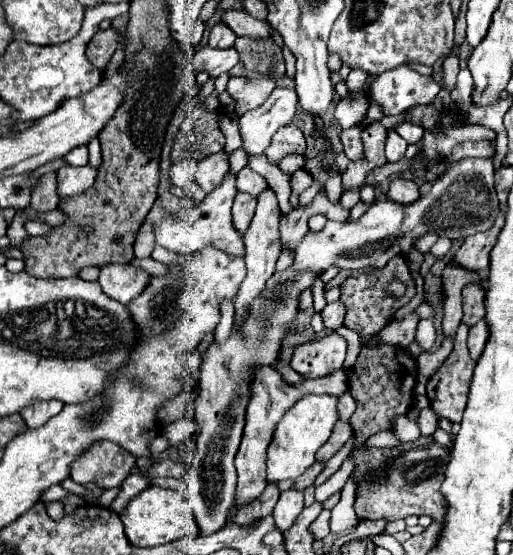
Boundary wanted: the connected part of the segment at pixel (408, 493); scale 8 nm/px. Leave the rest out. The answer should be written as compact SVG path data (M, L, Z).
M432 442L426 448L416 448L406 454L402 454L398 460L392 462L392 468L388 466L386 470L386 480L378 482L370 476L364 478L360 494L356 498L356 514L360 518L386 518L386 520L396 520L396 518L406 518L406 516L430 516L432 520L440 520L444 516L444 500L440 494L440 486L444 480L444 470L450 460L450 450L440 448L436 442Z

